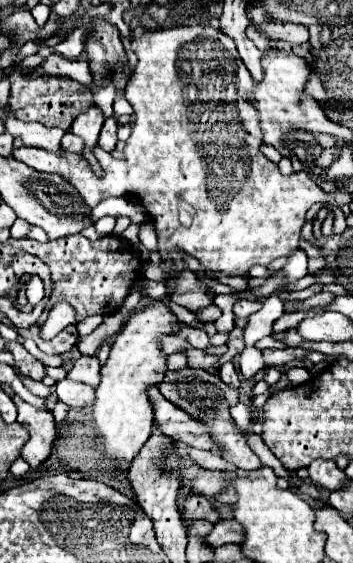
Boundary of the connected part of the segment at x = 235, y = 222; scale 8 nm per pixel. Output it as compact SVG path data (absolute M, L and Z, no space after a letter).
M200 25L160 29L144 31L134 37L132 51L138 55L138 65L126 85L126 99L134 109L136 125L126 141L126 159L116 159L96 145L92 152L104 169L104 177L96 177L82 155L66 151L64 155L54 155L42 149L22 147L18 149L18 161L36 171L64 175L64 179L80 191L90 209L108 197L136 195L156 227L162 263L168 263L168 269L164 269L168 299L176 291L176 275L186 269L182 253L196 257L206 269L220 269L228 275L246 275L252 265L268 265L274 259L300 249L300 231L304 227L306 211L314 203L328 203L330 195L326 195L306 171L282 175L278 165L260 153L262 133L258 111L254 101L246 99L254 95L254 81L244 63L240 63L232 39L218 29Z

